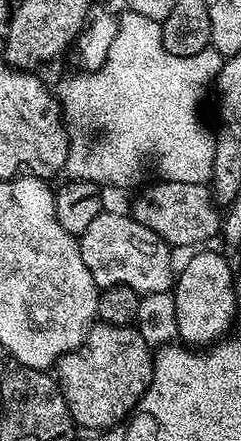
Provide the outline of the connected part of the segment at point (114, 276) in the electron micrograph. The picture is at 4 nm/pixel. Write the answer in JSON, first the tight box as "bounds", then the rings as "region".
{"bounds":[79,210,175,294],"region":[[[103,210],[91,221],[91,226],[83,230],[79,238],[83,262],[91,270],[98,289],[111,286],[131,286],[138,294],[148,292],[168,292],[175,283],[175,264],[171,245],[155,230],[147,230],[132,215]]]}

